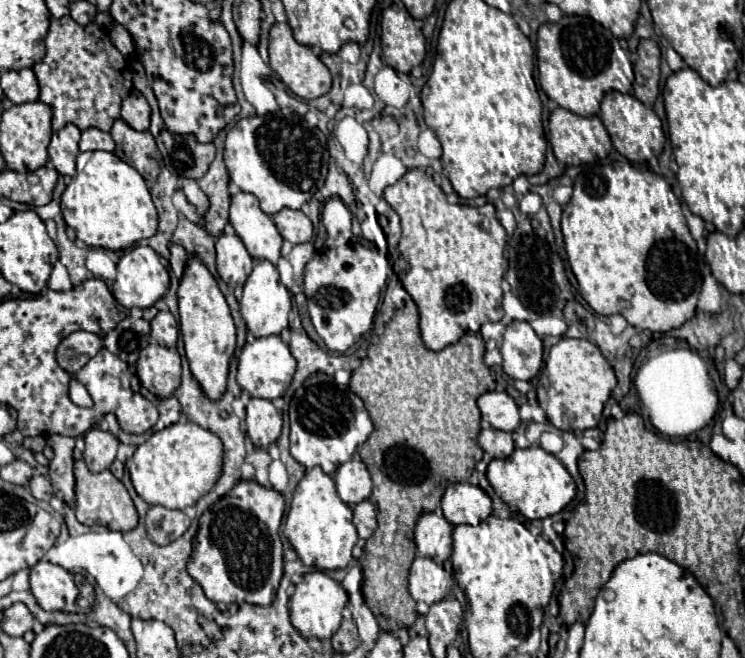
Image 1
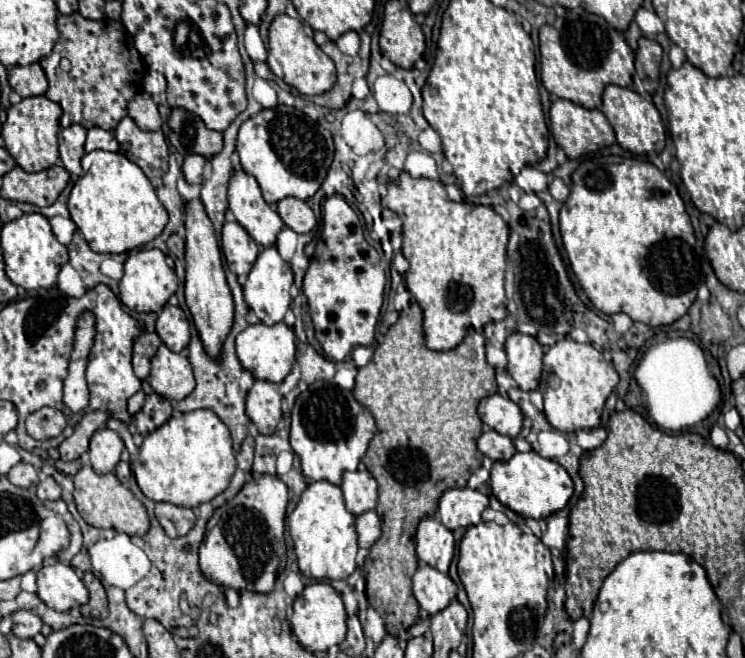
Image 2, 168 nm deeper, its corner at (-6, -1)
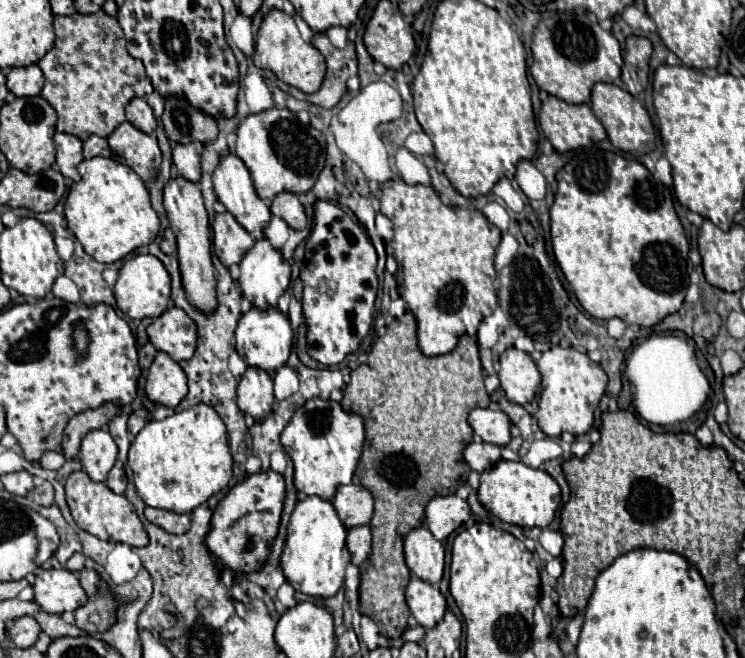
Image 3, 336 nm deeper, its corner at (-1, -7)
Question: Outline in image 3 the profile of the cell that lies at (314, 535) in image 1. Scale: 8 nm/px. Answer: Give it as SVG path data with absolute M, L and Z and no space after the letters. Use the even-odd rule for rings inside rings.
M307 496L305 500L297 502L289 520L287 542L281 554L281 568L291 586L297 592L309 596L335 596L337 590L343 586L345 568L351 562L345 538L347 528L341 524L337 510L329 500L321 500L319 496Z

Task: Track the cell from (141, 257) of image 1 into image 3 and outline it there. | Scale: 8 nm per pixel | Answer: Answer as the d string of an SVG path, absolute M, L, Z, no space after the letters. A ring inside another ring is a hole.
M137 254L123 262L123 266L119 270L119 280L113 286L113 294L115 294L119 310L125 316L129 316L133 320L157 318L167 308L169 294L171 294L171 278L169 278L169 272L165 270L165 266L155 256Z

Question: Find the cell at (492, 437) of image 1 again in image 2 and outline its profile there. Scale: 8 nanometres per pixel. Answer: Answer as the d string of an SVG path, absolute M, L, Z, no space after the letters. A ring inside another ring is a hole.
M488 430L488 432L484 432L484 434L478 438L478 450L480 450L484 456L492 458L494 462L496 462L496 460L510 460L512 454L516 452L514 442L512 442L508 436L502 436L502 434L494 432L494 430Z

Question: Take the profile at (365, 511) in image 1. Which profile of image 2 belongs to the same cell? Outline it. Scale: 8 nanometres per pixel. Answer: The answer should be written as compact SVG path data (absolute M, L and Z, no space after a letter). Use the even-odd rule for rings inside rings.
M370 510L366 514L360 514L356 518L356 532L358 532L359 550L366 550L367 556L368 548L380 538L380 518L378 518L378 514L374 510Z

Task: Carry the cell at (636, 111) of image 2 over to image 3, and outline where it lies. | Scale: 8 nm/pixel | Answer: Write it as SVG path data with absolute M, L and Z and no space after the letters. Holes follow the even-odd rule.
M595 84L591 92L591 108L595 116L601 120L601 124L607 130L607 136L611 144L623 152L639 152L649 154L655 148L655 128L653 122L643 108L643 104L633 98L627 90L615 86L615 84Z

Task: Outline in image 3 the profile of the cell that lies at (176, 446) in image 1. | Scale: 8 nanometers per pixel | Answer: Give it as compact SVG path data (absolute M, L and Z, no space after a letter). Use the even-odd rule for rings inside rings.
M197 404L189 410L177 412L165 420L153 420L135 436L128 452L128 466L133 470L133 482L137 494L147 506L163 508L179 514L193 512L199 504L207 502L215 492L223 490L233 476L233 460L227 444L227 432L223 420L207 404Z

